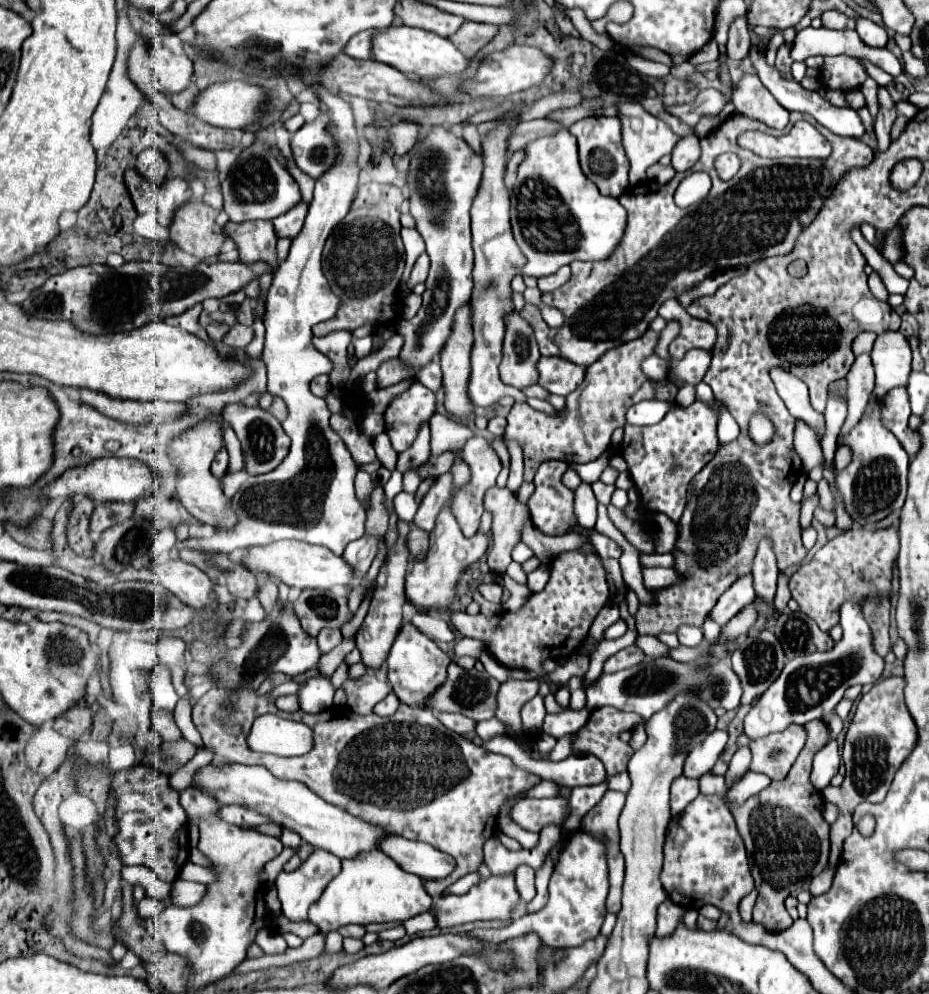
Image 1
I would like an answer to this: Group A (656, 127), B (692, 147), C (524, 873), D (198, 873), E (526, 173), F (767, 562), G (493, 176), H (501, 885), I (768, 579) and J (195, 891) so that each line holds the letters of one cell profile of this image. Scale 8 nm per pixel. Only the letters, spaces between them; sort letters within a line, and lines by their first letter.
A
B
C
D
E
F I
G
H
J

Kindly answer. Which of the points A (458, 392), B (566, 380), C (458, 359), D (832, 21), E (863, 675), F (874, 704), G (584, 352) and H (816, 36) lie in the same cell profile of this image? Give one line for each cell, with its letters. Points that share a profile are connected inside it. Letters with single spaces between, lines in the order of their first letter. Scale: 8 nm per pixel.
A C
B
D
E
F
G
H

